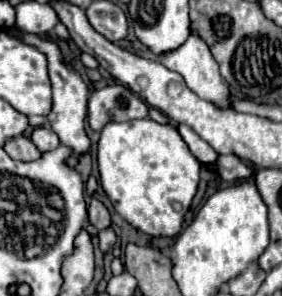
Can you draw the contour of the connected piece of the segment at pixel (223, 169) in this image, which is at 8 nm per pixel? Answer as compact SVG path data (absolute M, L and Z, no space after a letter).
M219 155L217 159L217 175L223 179L223 183L231 185L237 181L255 181L257 169L245 165L235 155Z

